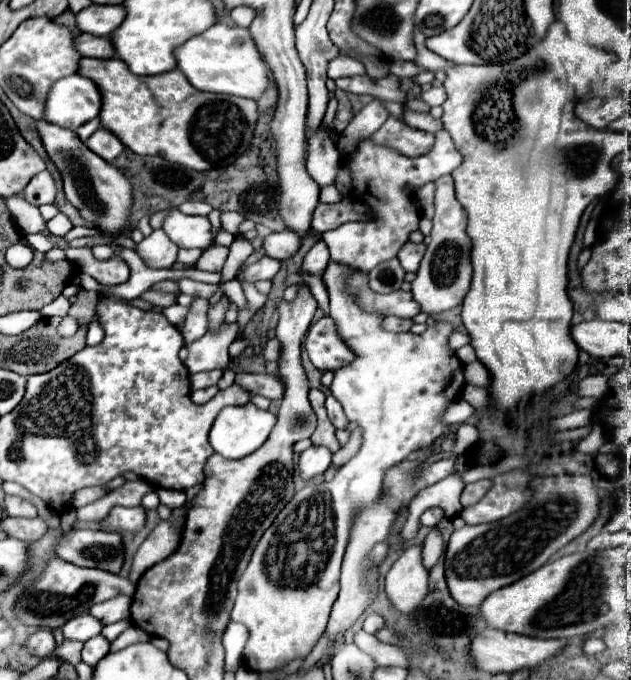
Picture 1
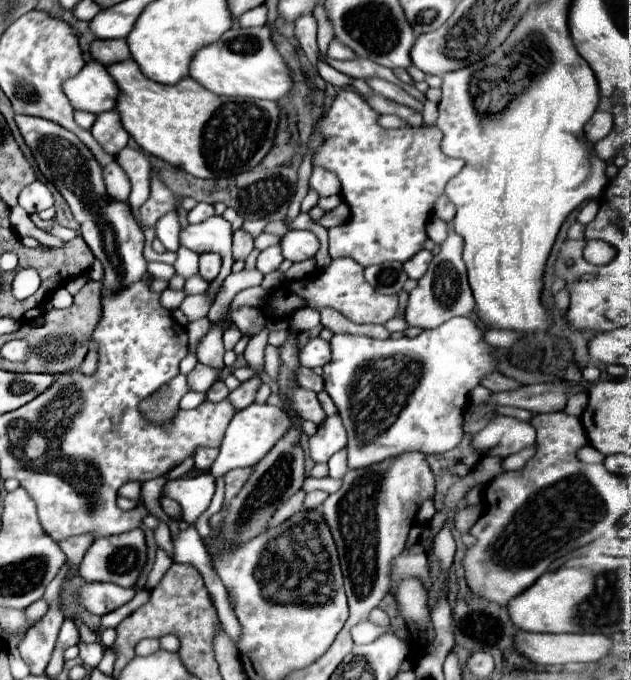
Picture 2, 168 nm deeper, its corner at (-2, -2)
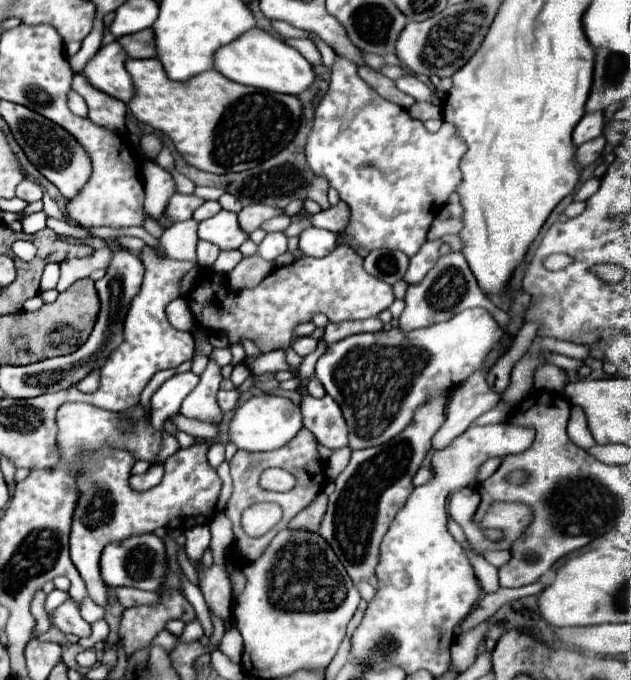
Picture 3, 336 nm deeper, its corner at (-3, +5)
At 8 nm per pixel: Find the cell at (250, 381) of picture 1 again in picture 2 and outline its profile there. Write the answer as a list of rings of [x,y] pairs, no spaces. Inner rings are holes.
[[[251,378],[251,380],[243,382],[237,390],[229,392],[227,400],[233,404],[235,410],[243,410],[243,408],[247,408],[249,404],[255,402],[255,392],[257,392],[259,386],[261,386],[261,380],[259,378]]]

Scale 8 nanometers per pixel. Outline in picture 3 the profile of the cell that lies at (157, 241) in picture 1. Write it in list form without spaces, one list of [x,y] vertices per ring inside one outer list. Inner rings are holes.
[[[174,193],[172,199],[170,199],[170,203],[168,203],[168,207],[166,207],[166,211],[164,211],[164,217],[168,217],[172,221],[170,225],[174,225],[178,221],[186,221],[186,219],[192,217],[194,209],[200,207],[202,203],[204,201],[200,197],[196,197],[196,195]]]

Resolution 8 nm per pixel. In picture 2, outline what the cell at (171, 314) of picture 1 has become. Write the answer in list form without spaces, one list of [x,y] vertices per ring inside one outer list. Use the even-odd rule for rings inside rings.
[[[213,216],[211,220],[205,220],[201,224],[189,224],[179,234],[179,240],[185,248],[199,252],[199,254],[215,252],[221,256],[221,270],[211,282],[213,292],[223,284],[225,278],[231,273],[231,266],[235,262],[231,256],[231,236],[233,236],[231,224],[221,216]]]

